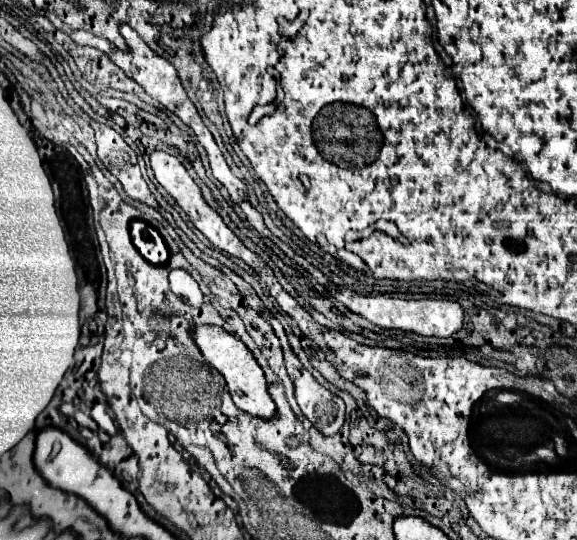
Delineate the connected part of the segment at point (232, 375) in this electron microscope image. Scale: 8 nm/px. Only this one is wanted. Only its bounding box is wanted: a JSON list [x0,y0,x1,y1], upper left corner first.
[190,325,274,419]

